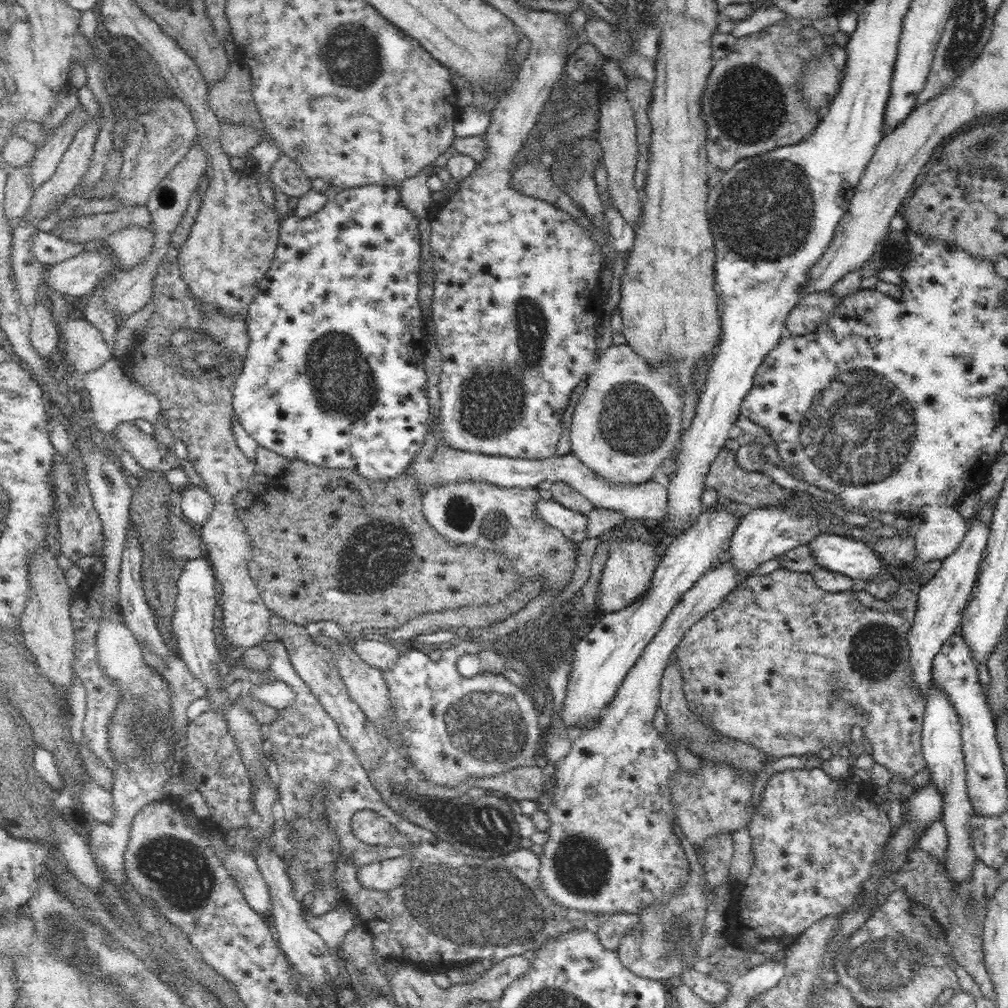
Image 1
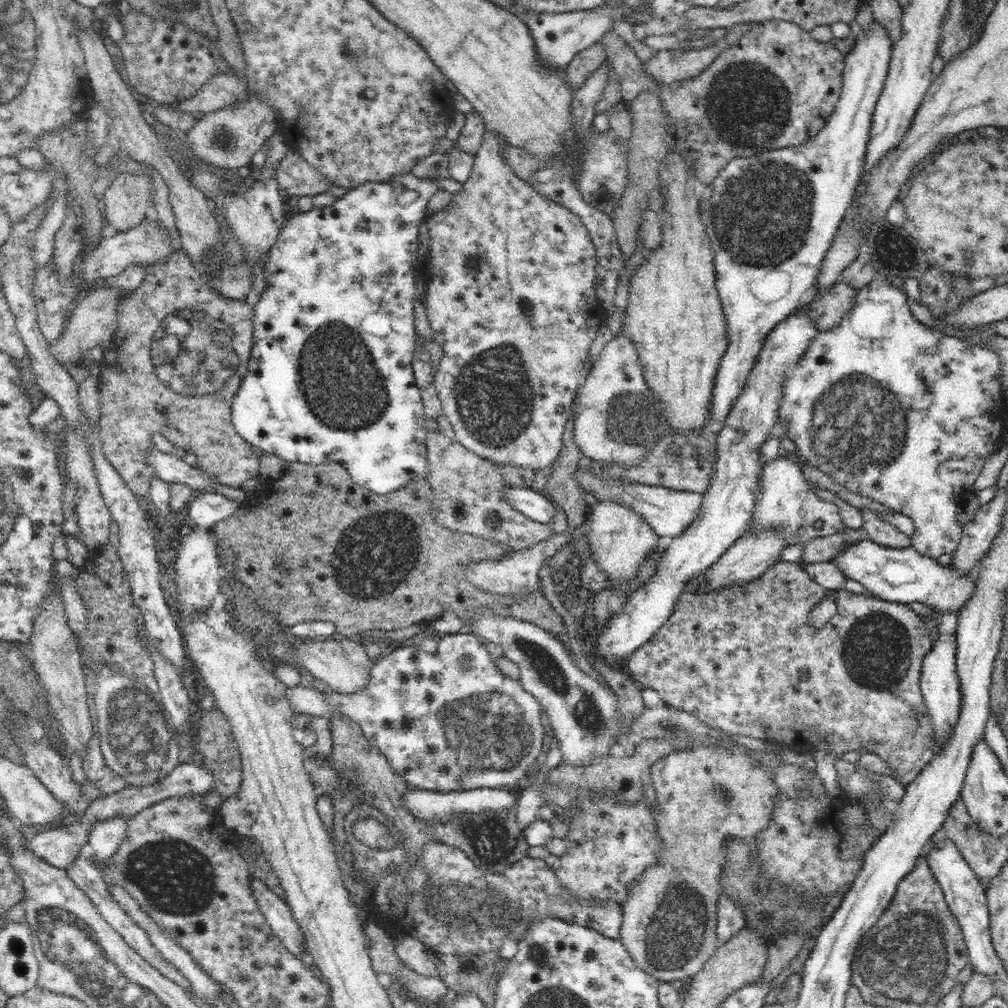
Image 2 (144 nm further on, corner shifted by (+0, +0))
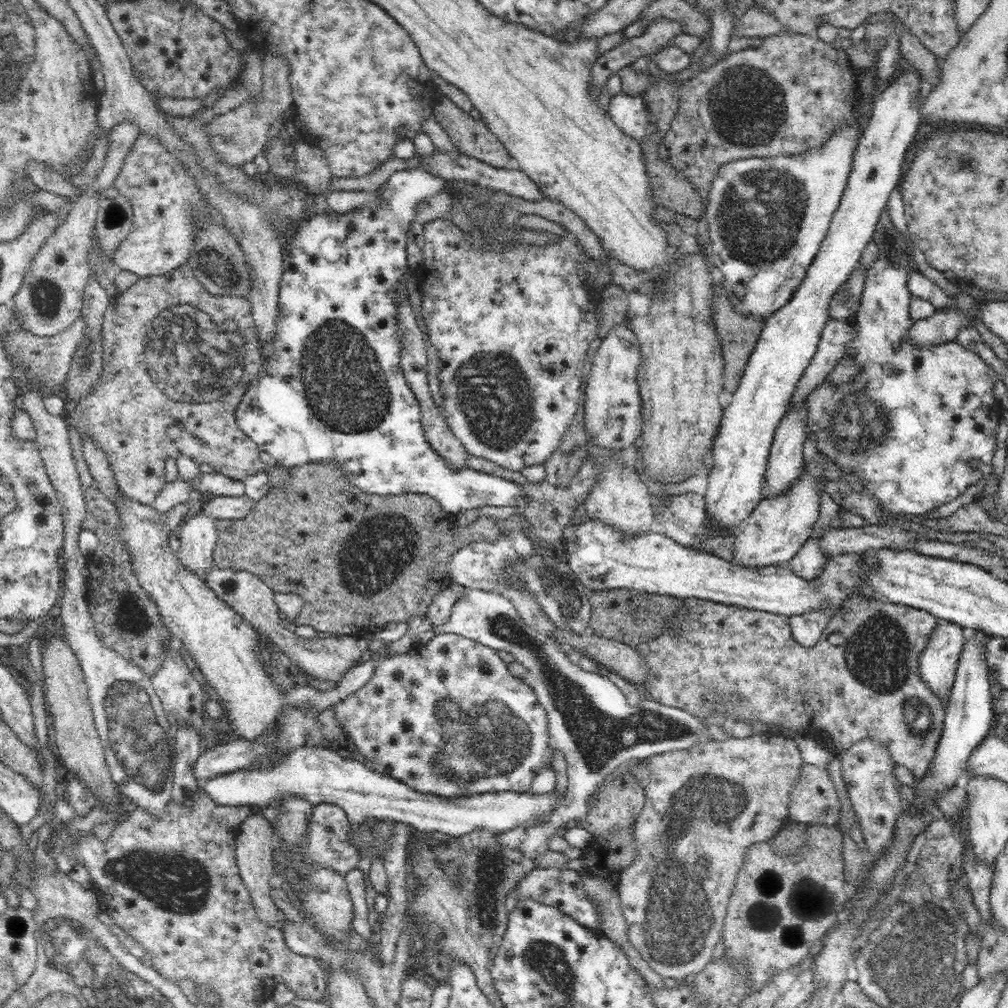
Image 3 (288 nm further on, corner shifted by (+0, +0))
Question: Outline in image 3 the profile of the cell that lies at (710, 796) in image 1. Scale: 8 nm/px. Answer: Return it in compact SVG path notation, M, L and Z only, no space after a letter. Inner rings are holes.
M756 734L756 736L748 736L748 738L726 738L724 742L722 742L722 740L704 742L704 744L700 744L700 746L692 746L690 750L678 750L678 752L666 752L666 754L662 754L662 756L650 756L650 758L644 760L644 762L646 762L646 766L648 766L648 770L650 770L650 784L648 784L646 790L644 790L644 792L646 792L646 806L644 806L644 810L642 810L642 814L640 814L636 826L634 826L634 850L636 850L636 852L634 852L634 858L630 860L628 868L624 868L622 874L620 874L618 892L620 892L620 902L622 902L622 914L624 914L626 924L628 924L628 940L634 944L634 948L640 952L640 956L650 964L650 968L652 968L654 972L658 972L662 978L674 978L674 980L678 980L678 982L688 982L688 980L692 980L694 976L698 976L698 974L712 962L714 948L716 948L716 944L722 940L722 932L724 932L724 924L726 924L726 912L728 912L730 896L732 896L732 892L734 892L734 886L736 886L736 880L738 880L738 872L740 872L740 868L742 868L742 864L744 864L744 860L746 860L746 854L748 854L750 846L760 844L760 842L770 842L782 828L786 828L786 824L790 824L790 794L792 794L792 790L794 790L794 786L796 786L796 782L798 782L798 778L800 778L802 768L804 768L806 762L804 762L804 758L802 758L802 754L800 754L800 750L798 750L798 742L790 740L788 736L776 736L776 734L772 734L772 736Z

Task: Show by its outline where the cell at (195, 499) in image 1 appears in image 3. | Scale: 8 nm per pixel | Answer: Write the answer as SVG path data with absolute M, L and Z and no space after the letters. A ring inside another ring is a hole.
M212 496L204 500L204 512L218 520L242 520L254 510L254 500L244 496Z

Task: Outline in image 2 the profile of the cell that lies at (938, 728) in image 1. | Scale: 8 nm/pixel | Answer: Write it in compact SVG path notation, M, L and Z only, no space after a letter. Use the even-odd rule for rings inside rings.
M938 636L938 640L934 640L932 650L922 660L920 690L922 690L922 696L926 700L930 722L934 724L932 728L936 734L938 750L948 740L948 736L952 734L952 728L956 726L958 714L960 714L960 678L958 678L956 652L958 652L958 642L952 640L952 636L948 636L946 640L942 640L942 636Z

